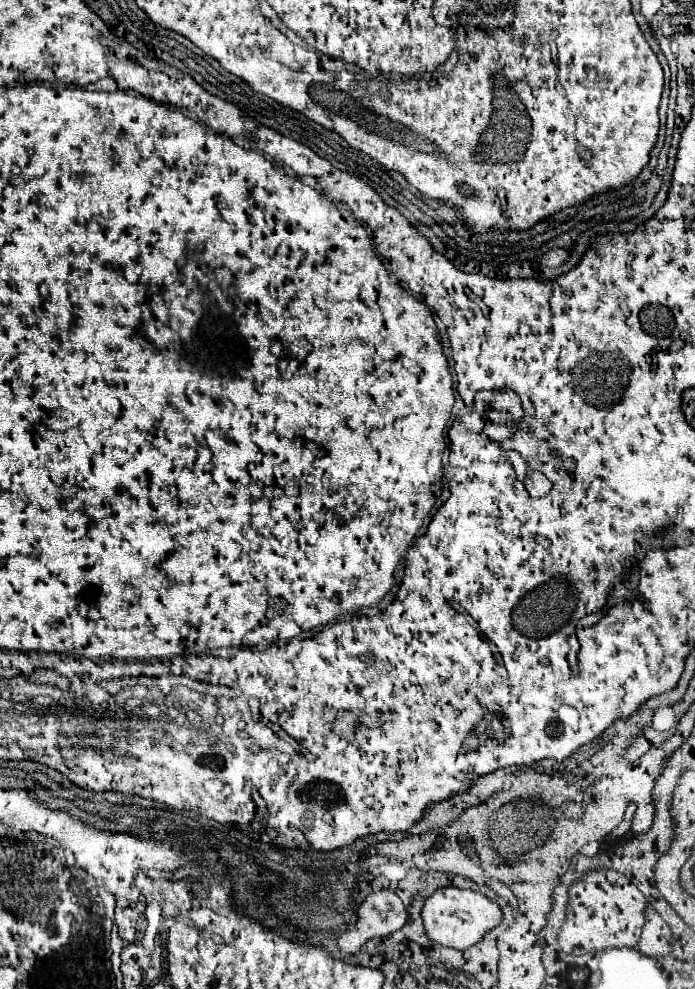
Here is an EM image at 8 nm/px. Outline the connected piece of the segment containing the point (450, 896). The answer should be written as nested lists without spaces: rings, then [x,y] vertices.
[[[442,887],[436,889],[434,895],[430,895],[424,901],[422,907],[422,919],[424,919],[424,929],[428,937],[442,945],[442,947],[452,947],[458,951],[466,951],[472,947],[486,931],[496,927],[502,919],[500,907],[486,899],[484,895],[468,889],[458,889],[458,887]]]

